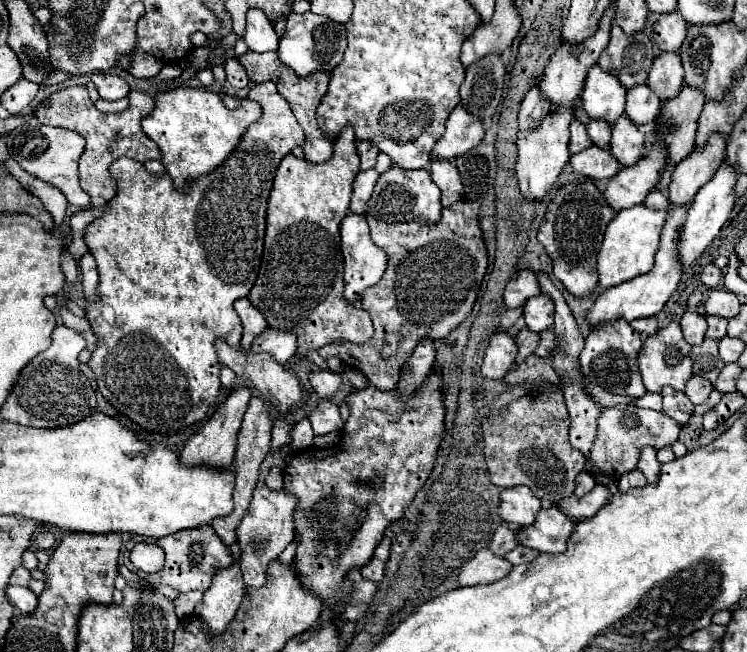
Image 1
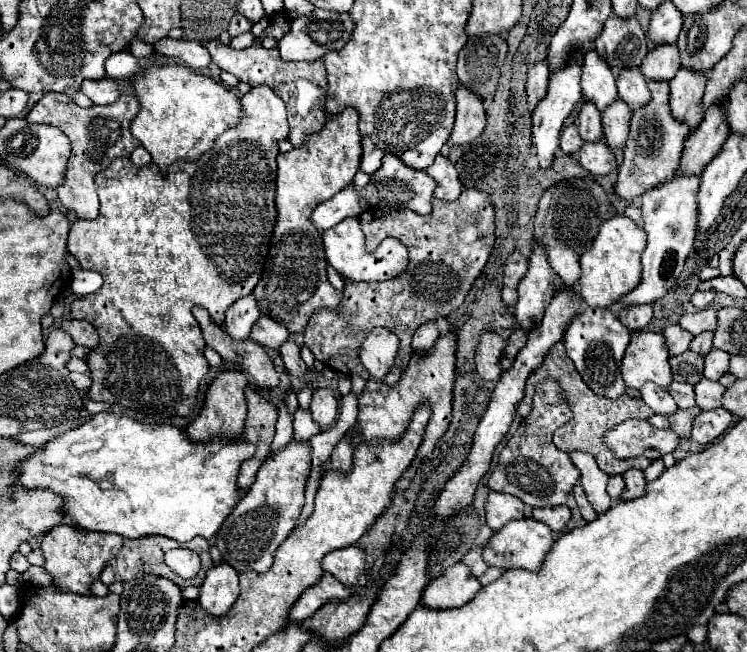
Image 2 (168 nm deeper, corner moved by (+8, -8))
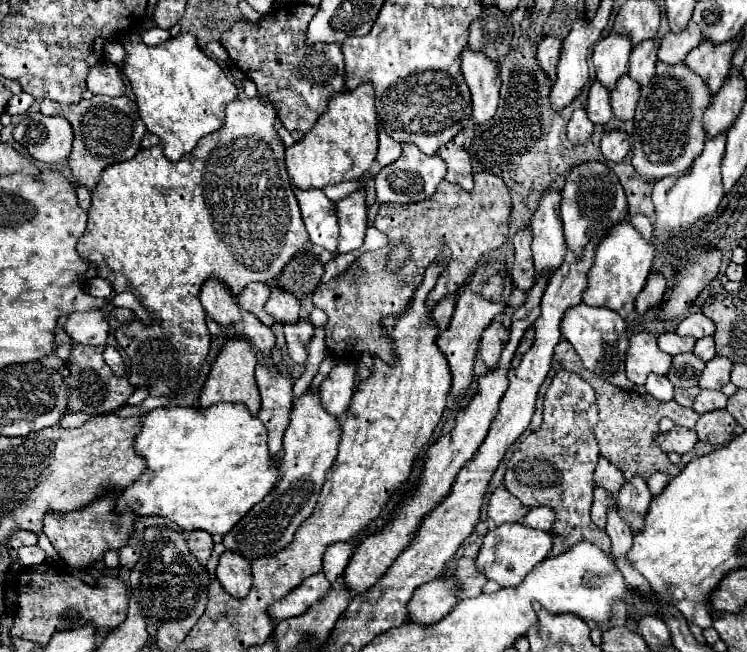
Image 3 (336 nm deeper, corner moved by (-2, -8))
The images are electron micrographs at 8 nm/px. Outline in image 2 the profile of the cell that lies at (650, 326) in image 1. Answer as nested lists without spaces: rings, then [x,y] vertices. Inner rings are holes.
[[[640,305],[640,307],[628,307],[620,311],[618,319],[622,325],[626,325],[630,331],[642,331],[650,319],[652,319],[652,305]]]

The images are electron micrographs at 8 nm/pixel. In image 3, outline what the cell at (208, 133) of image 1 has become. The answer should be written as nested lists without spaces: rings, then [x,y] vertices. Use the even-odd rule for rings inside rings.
[[[180,33],[156,47],[142,43],[140,37],[128,37],[124,49],[126,59],[120,67],[136,95],[138,115],[148,131],[160,137],[164,155],[170,161],[178,161],[196,147],[198,139],[222,127],[224,105],[236,99],[238,89],[220,65],[198,47],[196,37]]]

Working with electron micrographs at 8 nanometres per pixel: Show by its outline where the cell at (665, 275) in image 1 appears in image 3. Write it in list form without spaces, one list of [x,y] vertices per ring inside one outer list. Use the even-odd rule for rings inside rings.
[[[716,135],[716,139],[706,139],[704,151],[694,159],[692,167],[680,175],[670,175],[656,181],[652,189],[652,201],[656,207],[656,221],[654,221],[654,241],[658,247],[666,245],[666,237],[670,233],[680,233],[696,219],[704,217],[706,213],[714,213],[720,199],[724,197],[722,189],[722,175],[720,165],[724,157],[726,135]]]

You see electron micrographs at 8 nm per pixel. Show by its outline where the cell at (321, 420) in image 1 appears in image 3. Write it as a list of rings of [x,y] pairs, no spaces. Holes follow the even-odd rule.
[[[340,361],[330,375],[320,385],[320,397],[324,403],[324,409],[340,417],[346,413],[350,399],[354,395],[354,379],[356,379],[356,365],[348,361]]]

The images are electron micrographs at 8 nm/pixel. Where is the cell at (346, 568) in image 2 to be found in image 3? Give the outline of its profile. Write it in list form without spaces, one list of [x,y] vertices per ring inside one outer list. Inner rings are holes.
[[[334,543],[332,547],[328,547],[328,551],[324,553],[324,575],[326,579],[334,585],[336,581],[340,581],[350,557],[352,557],[354,547],[348,543]]]

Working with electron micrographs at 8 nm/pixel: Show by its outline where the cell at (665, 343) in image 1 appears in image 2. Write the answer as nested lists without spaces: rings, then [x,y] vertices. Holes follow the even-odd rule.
[[[636,331],[636,333],[632,333],[630,345],[628,345],[626,353],[624,353],[620,371],[622,371],[622,377],[624,377],[626,385],[632,387],[632,389],[640,389],[646,381],[652,381],[658,387],[668,389],[670,383],[672,383],[672,369],[670,369],[668,359],[670,359],[670,353],[666,351],[666,341],[664,341],[662,333]]]

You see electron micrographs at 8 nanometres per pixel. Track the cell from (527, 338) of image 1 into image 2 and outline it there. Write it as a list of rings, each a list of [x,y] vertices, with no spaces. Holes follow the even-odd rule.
[[[516,329],[514,333],[510,335],[508,339],[508,345],[506,345],[506,351],[504,351],[504,357],[502,357],[502,369],[510,369],[518,351],[526,345],[526,331],[524,329]]]

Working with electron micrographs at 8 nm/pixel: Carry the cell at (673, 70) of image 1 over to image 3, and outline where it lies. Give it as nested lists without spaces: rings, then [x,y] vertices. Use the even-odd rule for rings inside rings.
[[[688,23],[688,27],[680,33],[666,33],[660,39],[660,49],[658,49],[658,59],[670,65],[682,63],[686,59],[686,55],[702,41],[700,35],[700,27],[696,27],[696,23]]]

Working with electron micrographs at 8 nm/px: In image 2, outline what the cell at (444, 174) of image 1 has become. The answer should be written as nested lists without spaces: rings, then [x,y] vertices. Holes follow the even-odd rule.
[[[438,155],[426,173],[436,181],[436,191],[434,191],[436,199],[442,199],[442,201],[458,199],[462,185],[458,181],[458,173],[454,165],[446,157]]]

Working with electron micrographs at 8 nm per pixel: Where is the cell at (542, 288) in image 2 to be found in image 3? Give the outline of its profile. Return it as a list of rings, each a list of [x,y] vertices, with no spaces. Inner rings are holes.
[[[546,189],[538,201],[536,213],[530,219],[536,275],[546,271],[546,277],[550,277],[564,259],[566,241],[560,227],[558,209],[560,209],[560,191]]]

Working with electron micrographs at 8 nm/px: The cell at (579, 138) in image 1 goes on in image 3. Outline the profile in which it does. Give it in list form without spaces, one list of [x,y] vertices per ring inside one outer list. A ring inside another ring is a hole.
[[[576,109],[568,121],[568,139],[570,143],[574,145],[580,145],[584,143],[594,131],[594,125],[592,121],[588,119],[588,113],[586,109]]]

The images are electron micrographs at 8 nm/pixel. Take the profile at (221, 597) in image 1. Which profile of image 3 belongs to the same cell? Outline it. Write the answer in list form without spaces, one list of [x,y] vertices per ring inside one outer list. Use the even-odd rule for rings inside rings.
[[[224,551],[220,555],[220,563],[216,567],[216,577],[222,583],[224,591],[232,597],[246,597],[252,585],[252,571],[250,561],[244,555],[236,555],[234,551]]]

